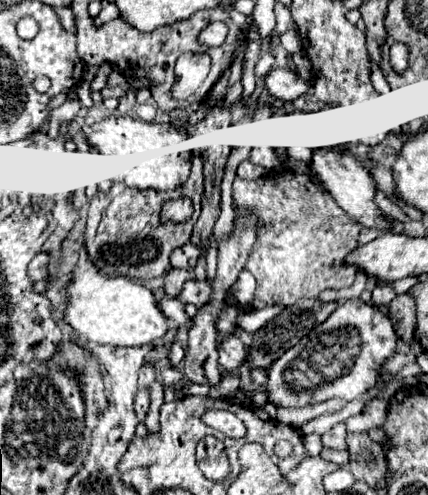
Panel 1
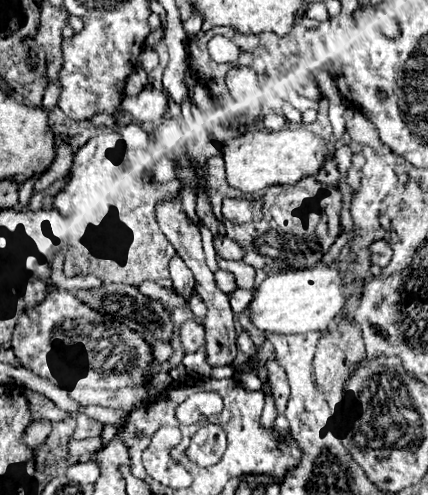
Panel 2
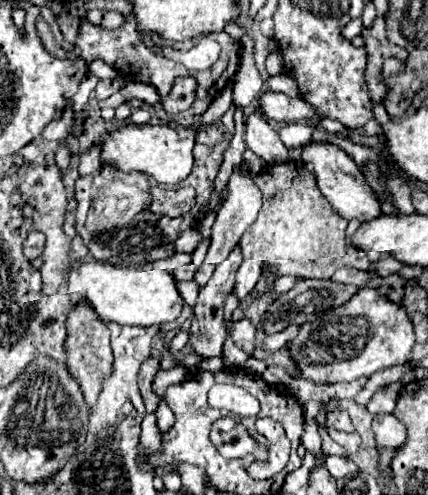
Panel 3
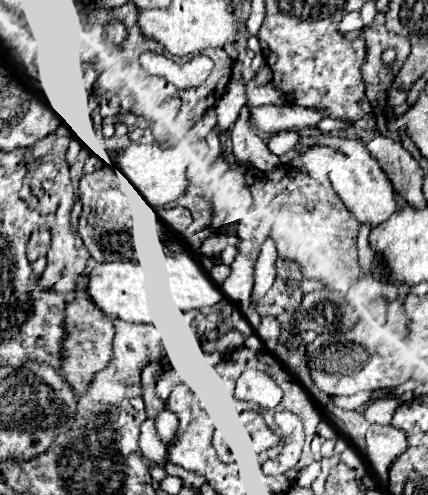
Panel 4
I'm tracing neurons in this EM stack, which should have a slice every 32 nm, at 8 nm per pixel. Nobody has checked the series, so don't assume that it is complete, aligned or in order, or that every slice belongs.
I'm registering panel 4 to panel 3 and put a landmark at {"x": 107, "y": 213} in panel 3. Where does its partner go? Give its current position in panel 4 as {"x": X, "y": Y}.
{"x": 105, "y": 218}

